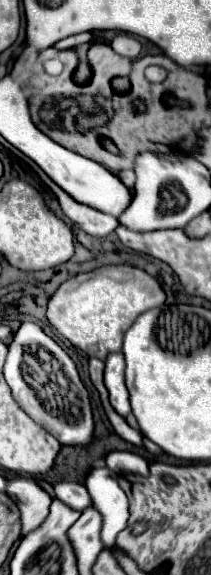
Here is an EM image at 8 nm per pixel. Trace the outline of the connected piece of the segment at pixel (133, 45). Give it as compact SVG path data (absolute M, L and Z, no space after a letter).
M116 34L110 42L110 46L114 48L116 54L120 56L128 56L128 58L136 58L140 54L140 42L130 36L130 34Z

